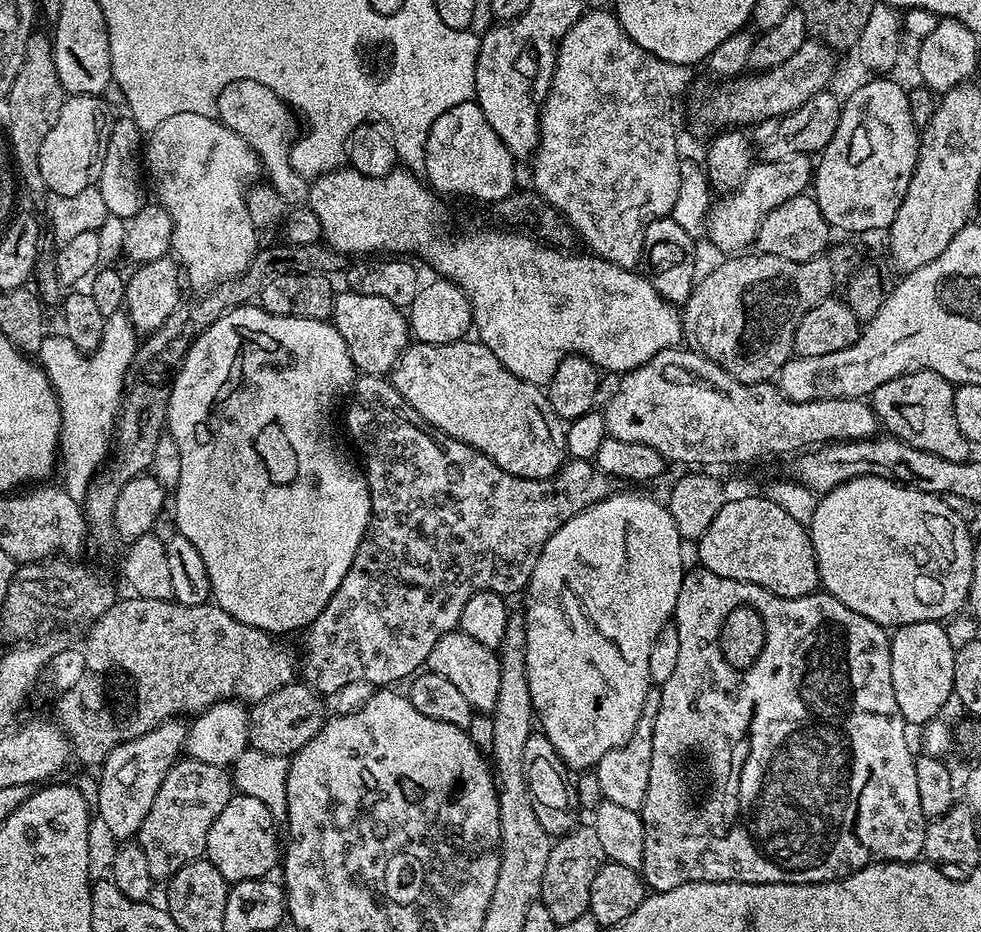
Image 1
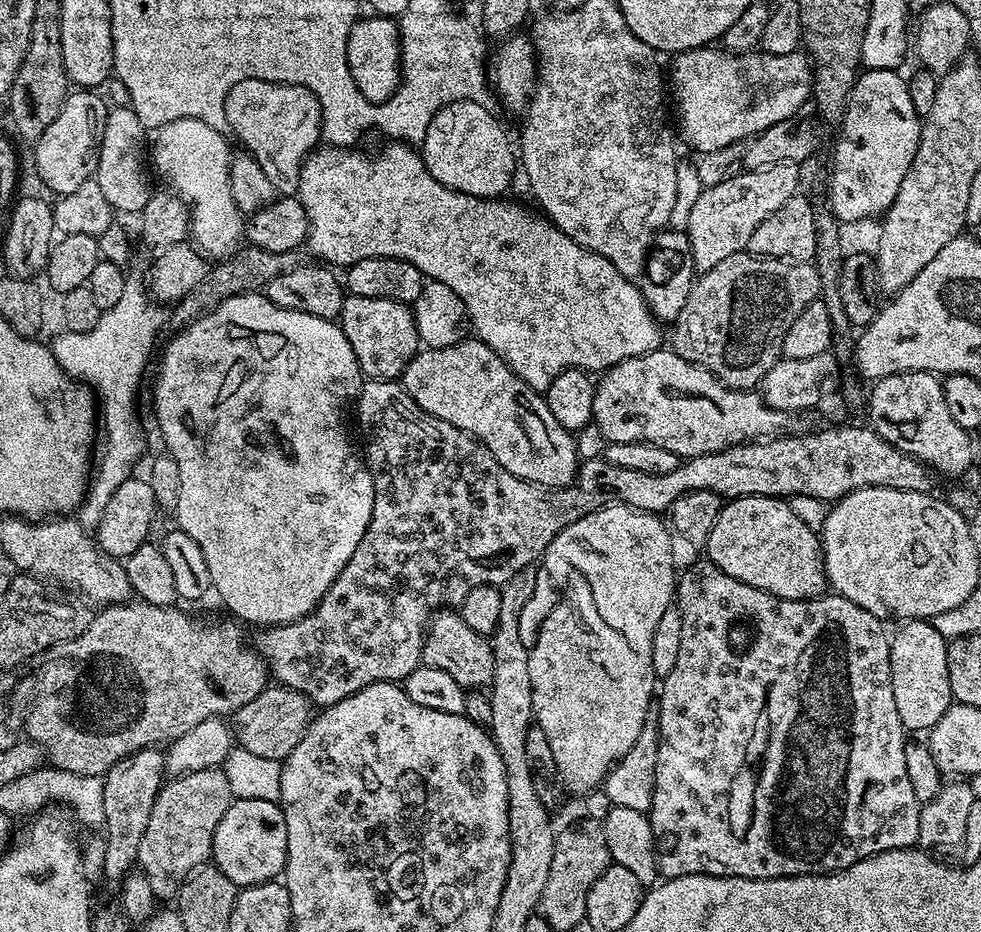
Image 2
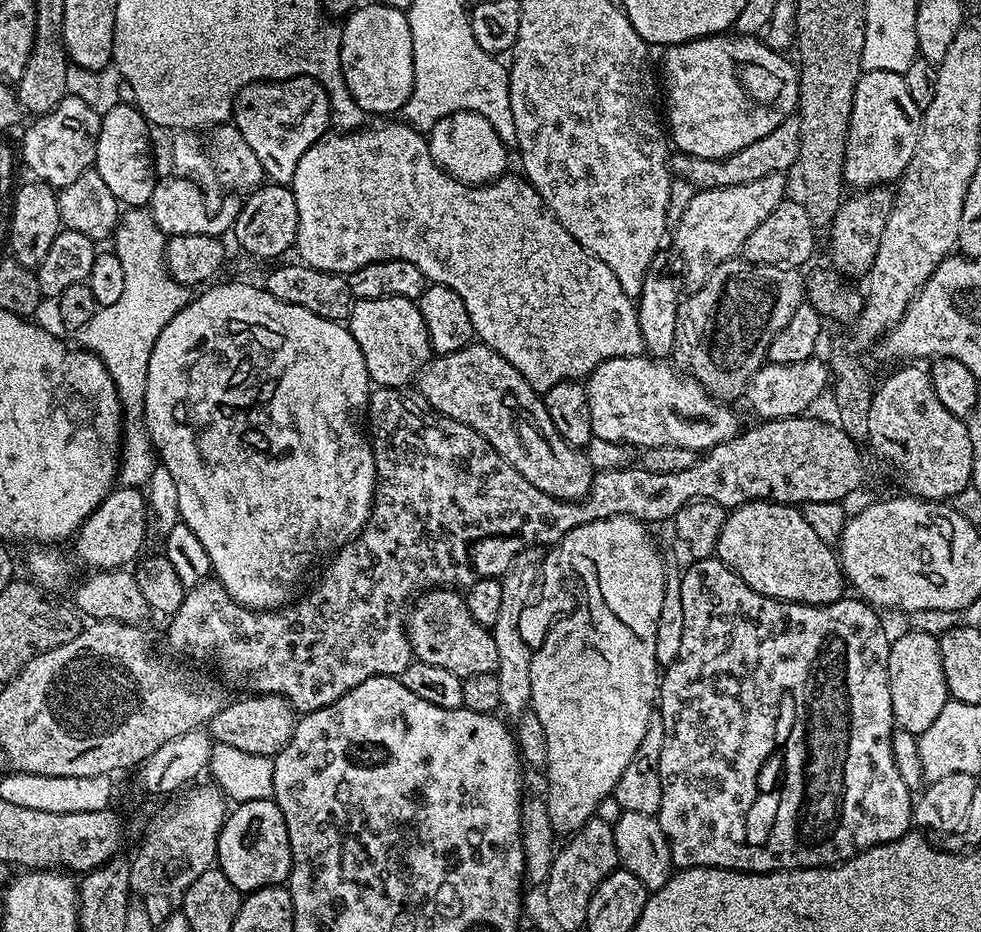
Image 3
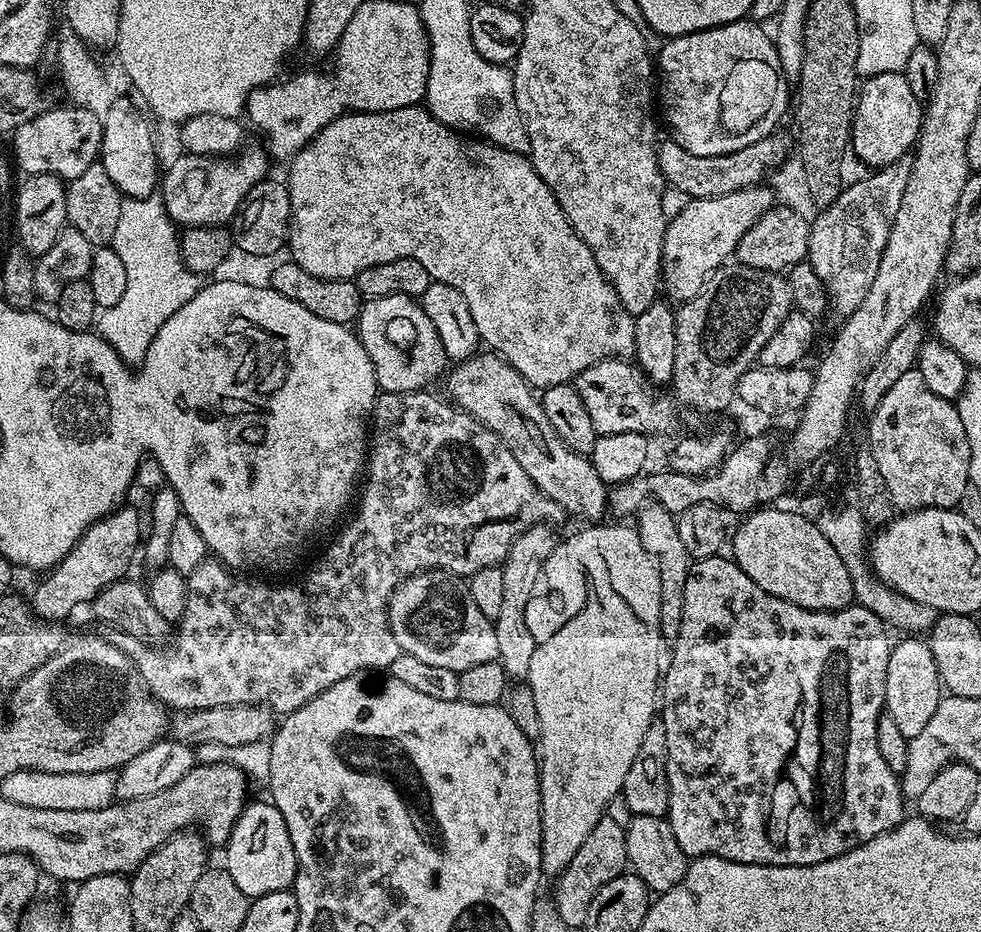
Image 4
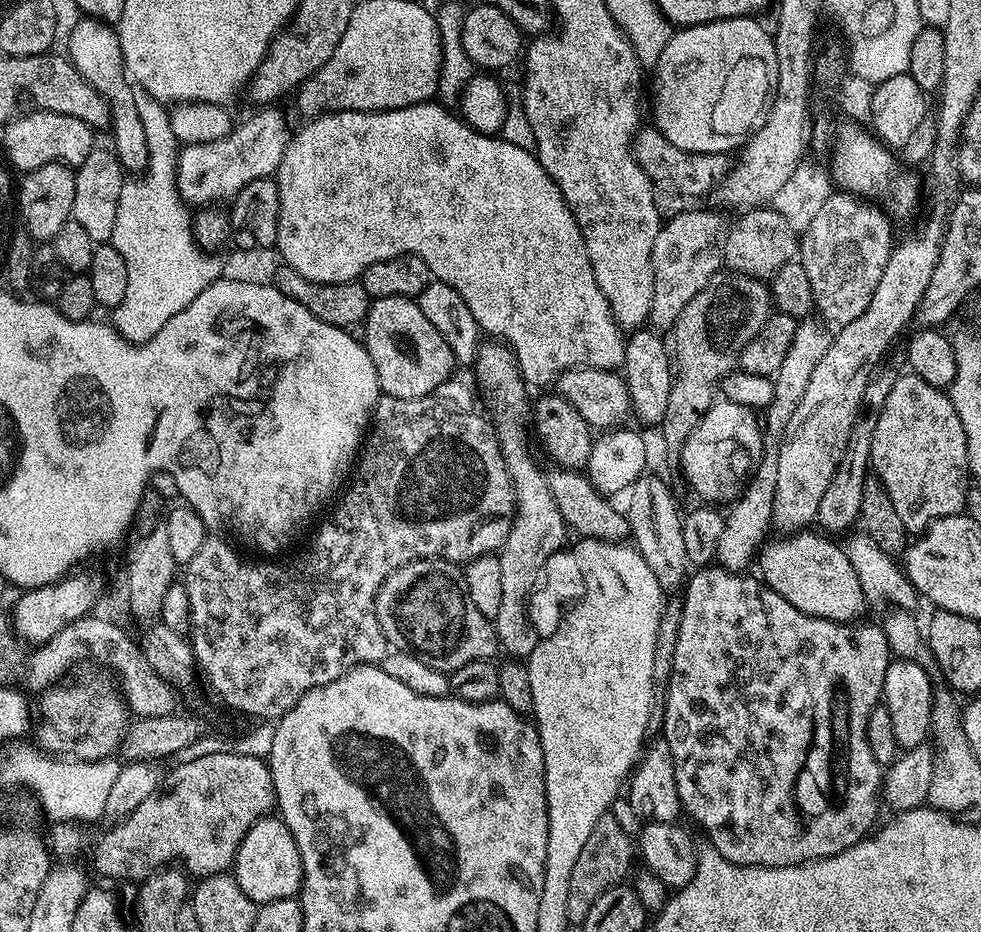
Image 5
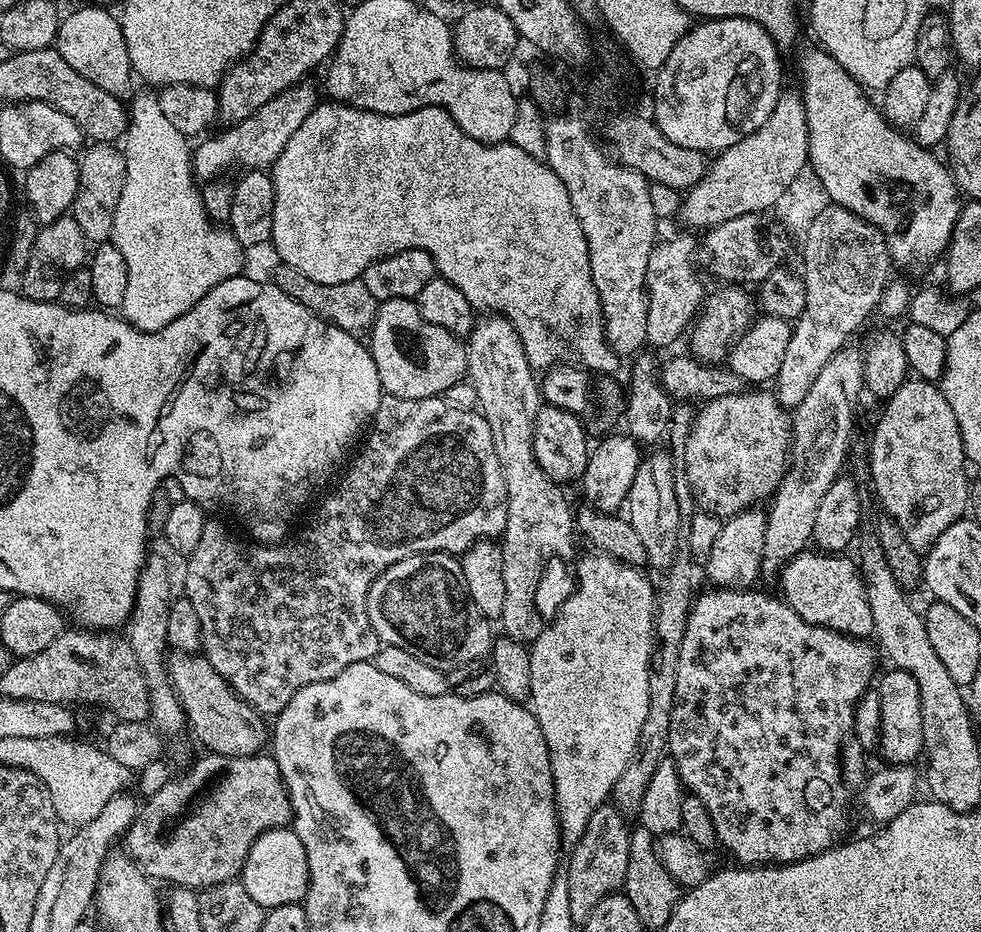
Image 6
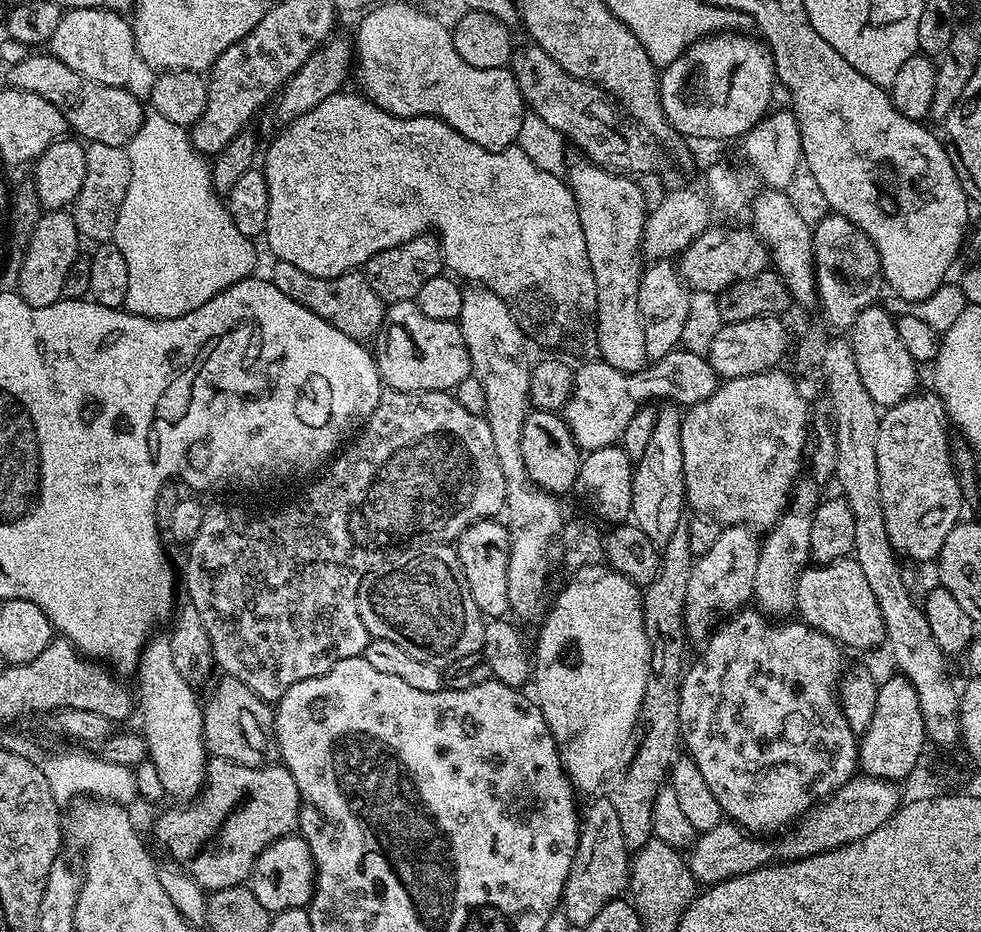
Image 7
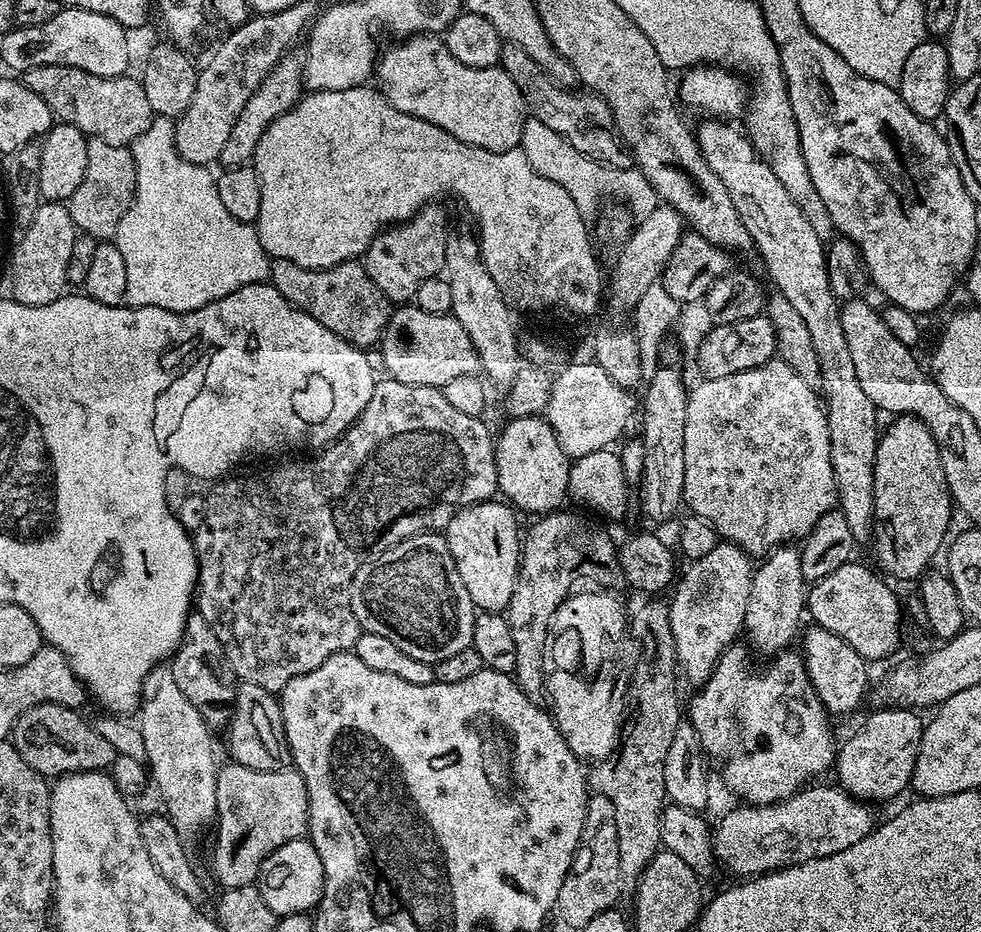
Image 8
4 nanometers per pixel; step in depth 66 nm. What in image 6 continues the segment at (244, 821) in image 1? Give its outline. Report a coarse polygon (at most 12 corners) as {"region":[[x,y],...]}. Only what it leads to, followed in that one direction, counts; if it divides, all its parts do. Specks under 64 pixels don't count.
{"region":[[290,826],[266,830],[238,877],[266,910],[308,893],[308,859]]}

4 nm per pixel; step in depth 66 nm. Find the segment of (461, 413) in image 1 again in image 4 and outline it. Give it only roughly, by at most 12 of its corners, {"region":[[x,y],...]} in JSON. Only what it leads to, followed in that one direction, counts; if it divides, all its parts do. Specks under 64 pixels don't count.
{"region":[[491,350],[446,376],[565,514],[603,521],[609,485]]}

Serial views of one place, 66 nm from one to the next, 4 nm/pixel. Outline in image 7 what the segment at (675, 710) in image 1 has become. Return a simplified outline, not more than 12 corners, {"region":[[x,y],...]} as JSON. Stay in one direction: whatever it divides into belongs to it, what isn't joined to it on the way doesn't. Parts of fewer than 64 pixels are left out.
{"region":[[752,606],[680,677],[683,751],[776,834],[858,772],[841,645]]}

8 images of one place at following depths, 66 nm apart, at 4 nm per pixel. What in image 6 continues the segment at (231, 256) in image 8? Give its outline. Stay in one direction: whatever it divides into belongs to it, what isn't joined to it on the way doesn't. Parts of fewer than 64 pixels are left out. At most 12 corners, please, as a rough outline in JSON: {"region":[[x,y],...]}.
{"region":[[127,105],[110,242],[119,309],[157,332],[245,271],[206,214],[189,137]]}

